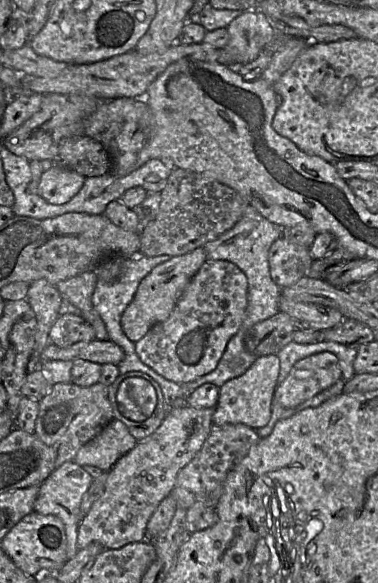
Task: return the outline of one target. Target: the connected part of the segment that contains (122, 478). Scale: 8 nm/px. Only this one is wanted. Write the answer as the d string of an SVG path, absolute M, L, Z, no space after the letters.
M180 406L169 408L157 430L147 439L121 456L108 472L102 495L91 505L88 513L80 522L77 536L78 549L84 549L93 542L100 543L105 549L119 549L133 542L145 540L145 531L151 515L160 502L170 495L179 471L200 451L213 425L214 408L193 408Z

